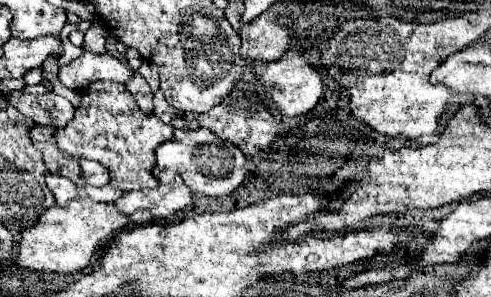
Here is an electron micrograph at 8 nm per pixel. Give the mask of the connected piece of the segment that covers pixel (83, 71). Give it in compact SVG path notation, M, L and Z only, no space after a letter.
M83 51L81 57L77 57L75 61L71 61L69 65L59 69L59 81L73 89L73 91L81 91L85 87L89 87L95 81L117 81L117 83L127 83L131 81L135 75L135 71L121 59L103 53L103 55L95 55L95 53L87 53Z

